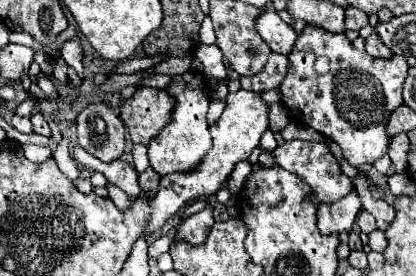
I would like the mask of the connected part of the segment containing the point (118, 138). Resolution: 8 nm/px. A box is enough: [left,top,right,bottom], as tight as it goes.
[75,103,125,161]

